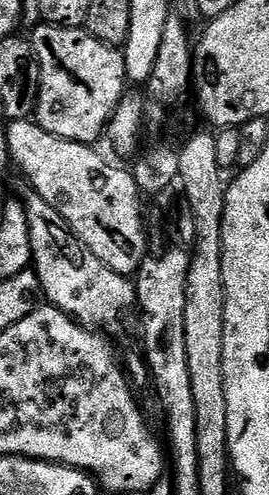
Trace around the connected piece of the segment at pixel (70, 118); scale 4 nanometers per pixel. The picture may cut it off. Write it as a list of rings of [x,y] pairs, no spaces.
[[[39,23],[33,31],[35,34],[30,34],[29,40],[37,51],[41,67],[39,102],[34,120],[61,140],[94,146],[102,133],[104,136],[112,115],[129,89],[122,52],[114,45],[98,41],[83,27],[70,29]]]

